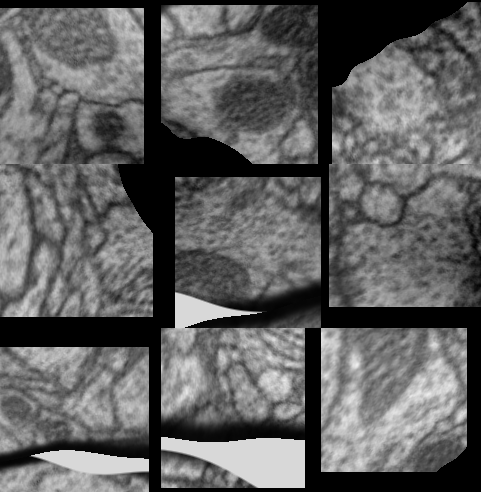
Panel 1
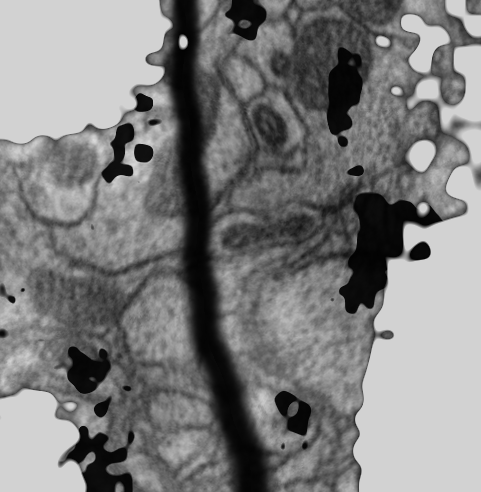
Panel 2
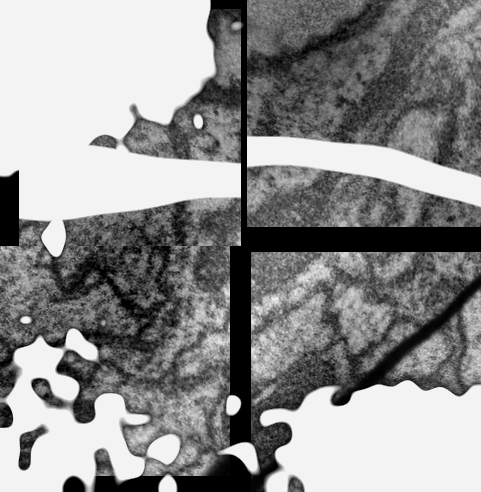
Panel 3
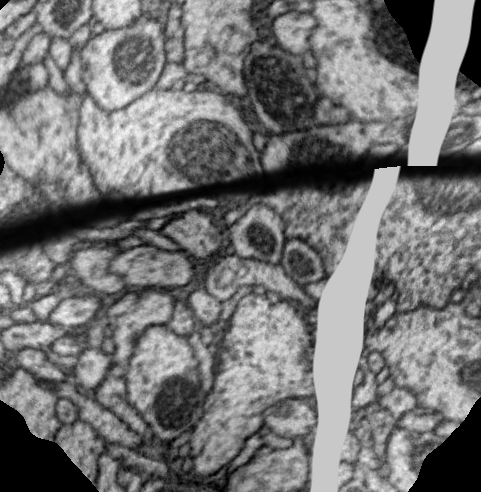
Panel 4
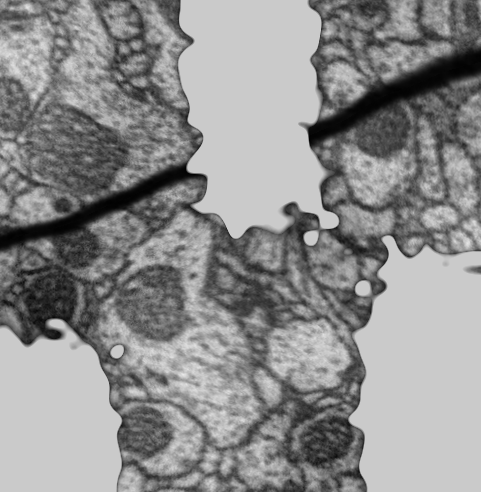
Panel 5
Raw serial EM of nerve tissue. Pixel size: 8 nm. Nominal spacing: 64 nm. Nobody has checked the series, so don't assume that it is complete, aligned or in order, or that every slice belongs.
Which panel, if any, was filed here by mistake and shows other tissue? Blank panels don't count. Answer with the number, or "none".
3

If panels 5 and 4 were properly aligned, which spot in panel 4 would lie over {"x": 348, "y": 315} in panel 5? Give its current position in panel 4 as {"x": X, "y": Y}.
{"x": 92, "y": 239}

